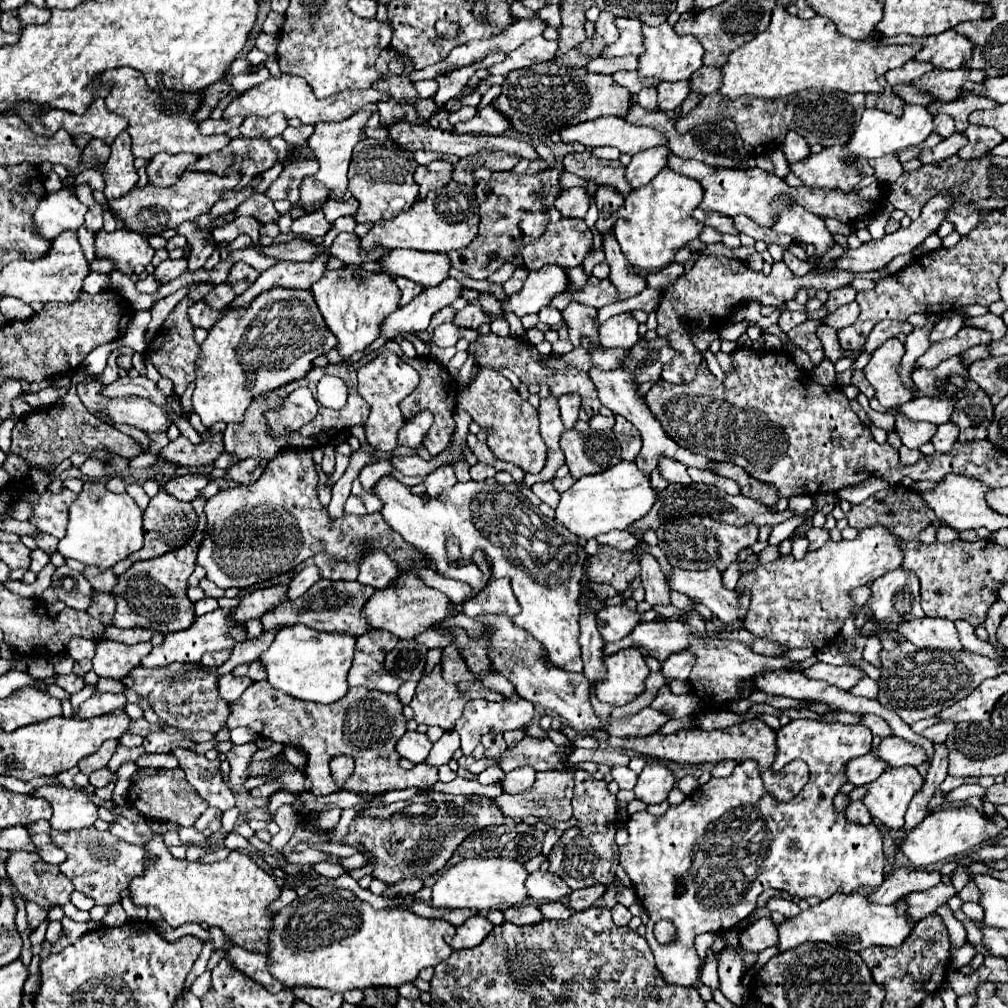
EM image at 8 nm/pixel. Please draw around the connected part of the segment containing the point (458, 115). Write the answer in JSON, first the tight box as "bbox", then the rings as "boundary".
{"bbox":[449,107,477,125],"boundary":[[[463,107],[463,109],[455,111],[455,113],[451,113],[449,123],[451,123],[451,125],[457,125],[459,121],[469,121],[475,113],[477,113],[477,109],[473,109],[473,107]]]}

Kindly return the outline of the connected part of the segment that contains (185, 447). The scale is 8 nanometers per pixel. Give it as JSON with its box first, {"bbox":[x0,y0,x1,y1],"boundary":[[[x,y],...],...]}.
{"bbox":[161,435,223,467],"boundary":[[[183,435],[171,441],[167,447],[161,449],[161,459],[167,463],[175,463],[181,467],[199,467],[199,465],[209,465],[213,463],[215,457],[223,453],[223,435],[211,435],[205,443],[193,445],[189,443]]]}

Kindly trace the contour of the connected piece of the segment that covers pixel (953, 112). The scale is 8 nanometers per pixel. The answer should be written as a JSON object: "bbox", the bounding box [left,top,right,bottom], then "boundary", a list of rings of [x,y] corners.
{"bbox":[927,95,997,133],"boundary":[[[965,95],[965,97],[959,97],[955,101],[949,101],[949,103],[943,103],[943,101],[933,101],[927,105],[927,111],[931,115],[939,115],[939,113],[947,113],[955,119],[955,125],[957,125],[957,131],[961,133],[967,125],[967,117],[971,111],[975,109],[993,109],[997,103],[995,101],[989,101],[987,97],[977,97],[977,95]]]}

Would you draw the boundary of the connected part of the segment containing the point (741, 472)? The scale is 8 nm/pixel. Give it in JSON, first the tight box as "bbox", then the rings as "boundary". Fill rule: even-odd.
{"bbox":[713,461,753,487],"boundary":[[[715,461],[715,465],[713,465],[713,469],[717,469],[717,473],[719,475],[723,475],[723,477],[729,477],[729,479],[733,479],[733,481],[737,481],[741,487],[747,487],[753,479],[749,477],[749,473],[745,473],[745,469],[741,469],[741,467],[737,467],[737,465],[733,465],[733,463],[723,463],[723,461]]]}

